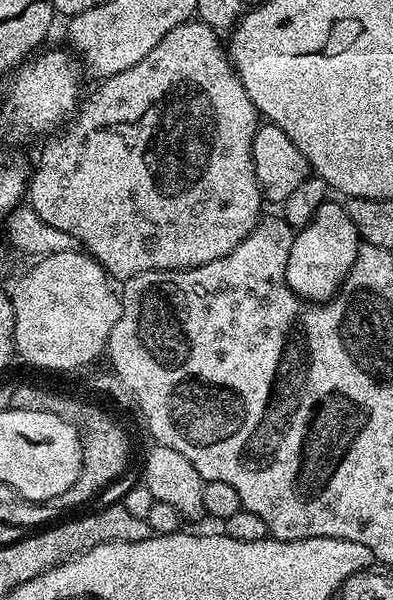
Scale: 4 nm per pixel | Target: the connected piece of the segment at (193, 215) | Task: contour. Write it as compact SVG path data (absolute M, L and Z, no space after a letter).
M188 20L177 24L165 36L161 36L161 44L149 52L133 68L125 68L125 72L117 72L111 78L104 78L99 86L87 99L82 99L81 105L76 109L73 117L66 123L62 132L56 133L43 146L39 154L39 163L34 163L29 174L29 185L26 197L29 205L45 224L53 228L61 228L67 232L86 253L90 254L96 262L100 262L108 275L115 280L126 280L137 276L141 272L154 270L188 270L197 268L201 264L209 264L209 260L221 260L241 240L253 232L253 228L261 221L259 209L265 206L263 196L259 192L257 176L253 172L253 140L261 125L261 115L249 92L245 92L243 81L234 66L228 51L219 43L220 35L198 20Z

